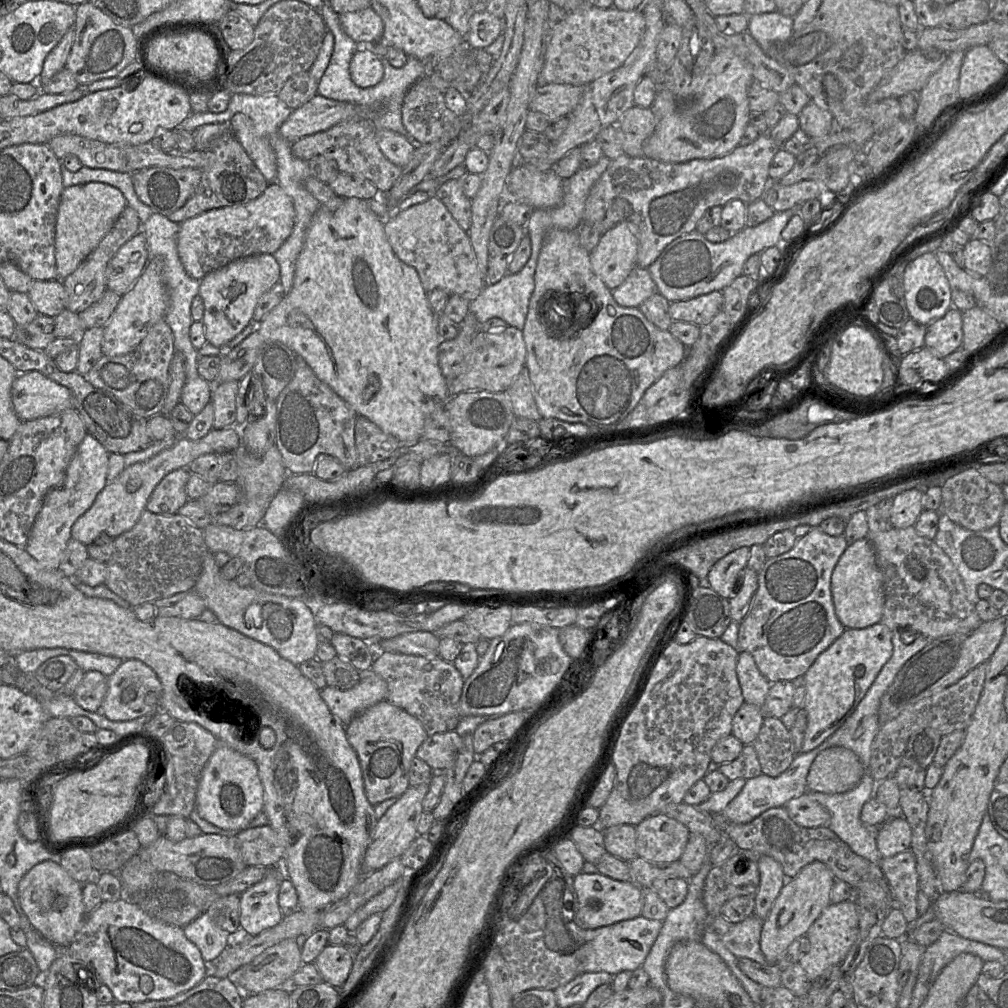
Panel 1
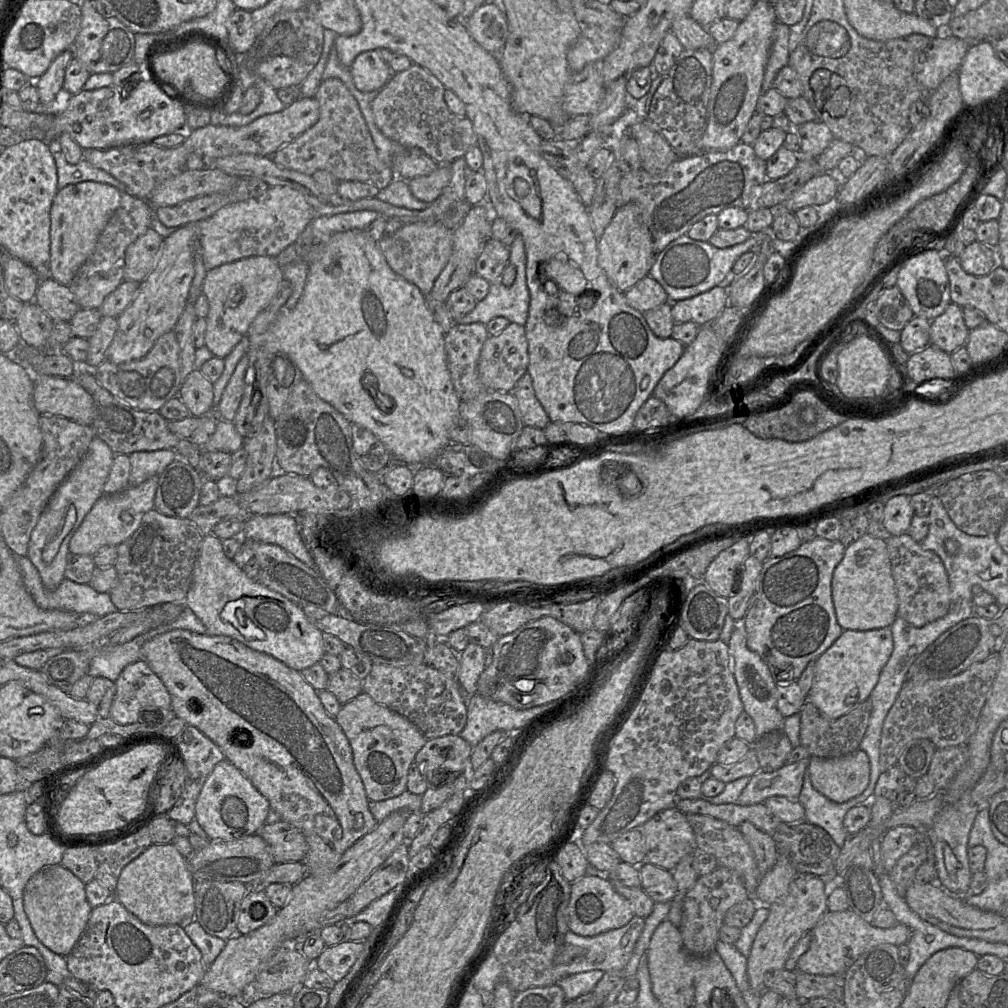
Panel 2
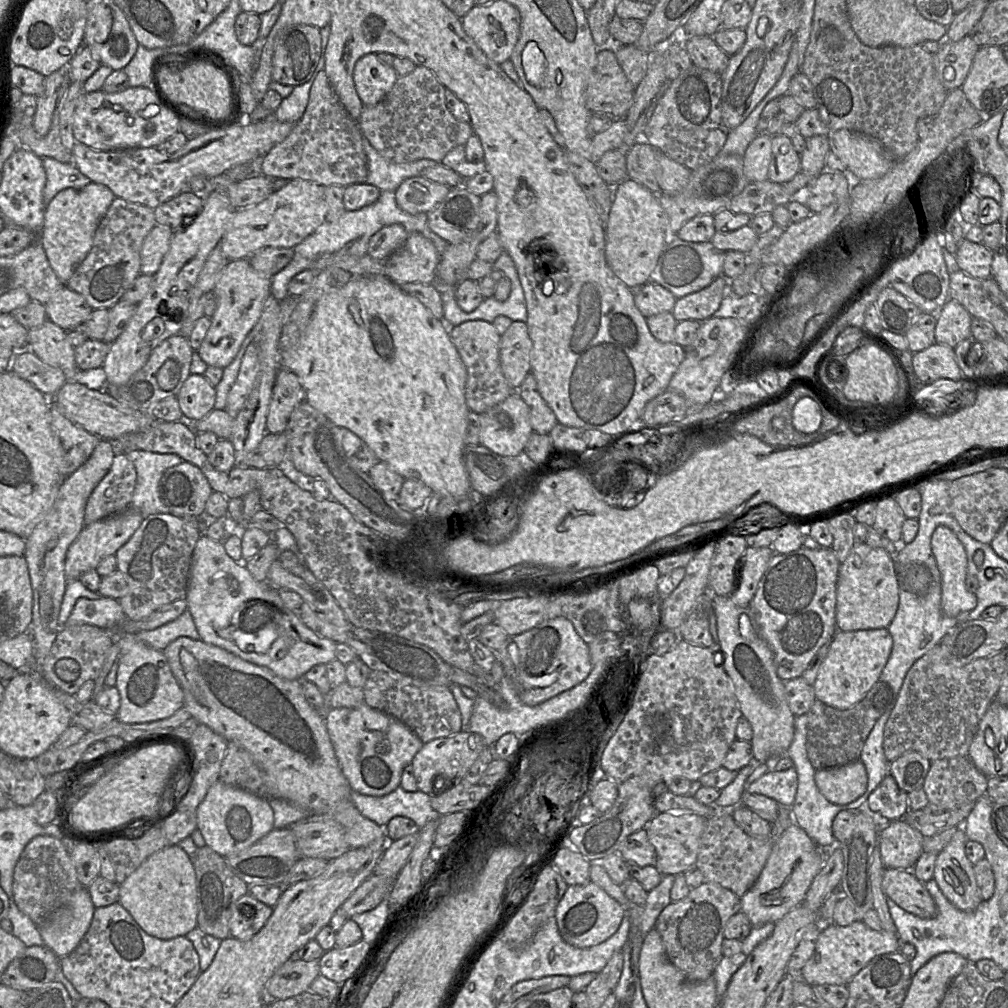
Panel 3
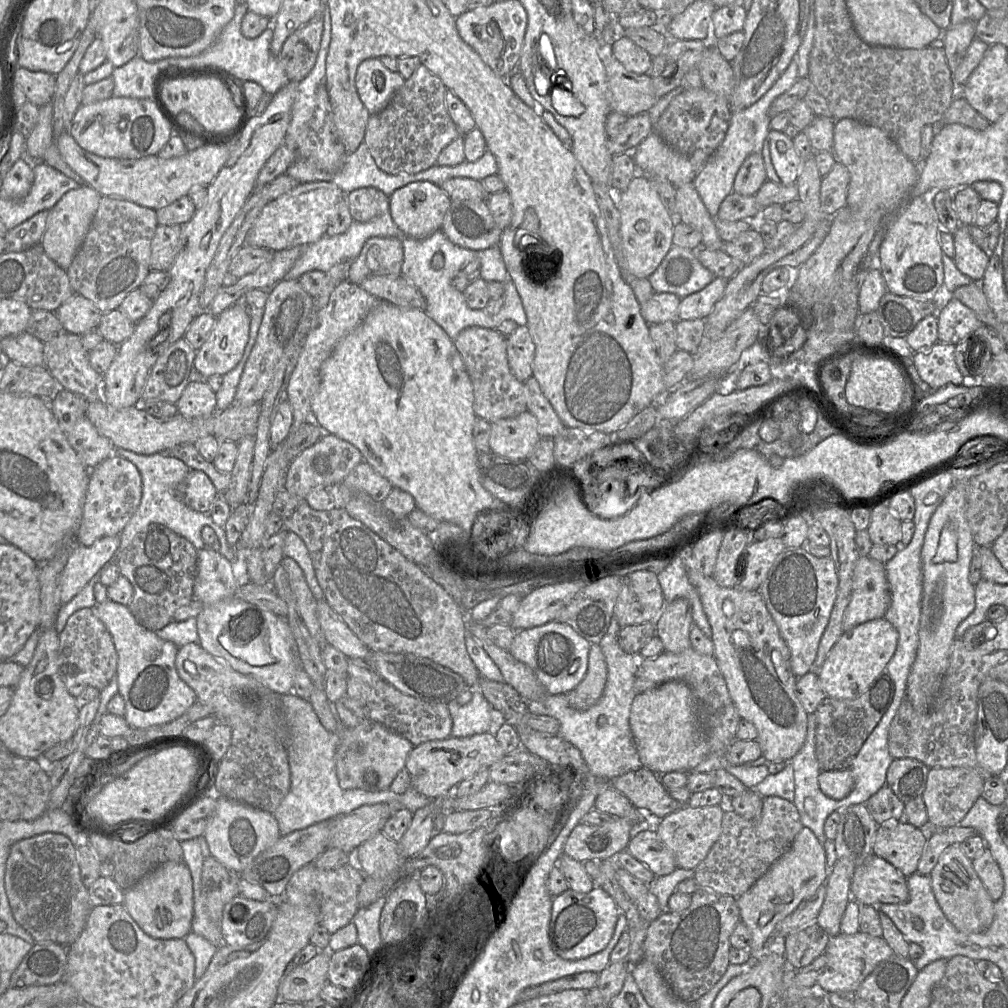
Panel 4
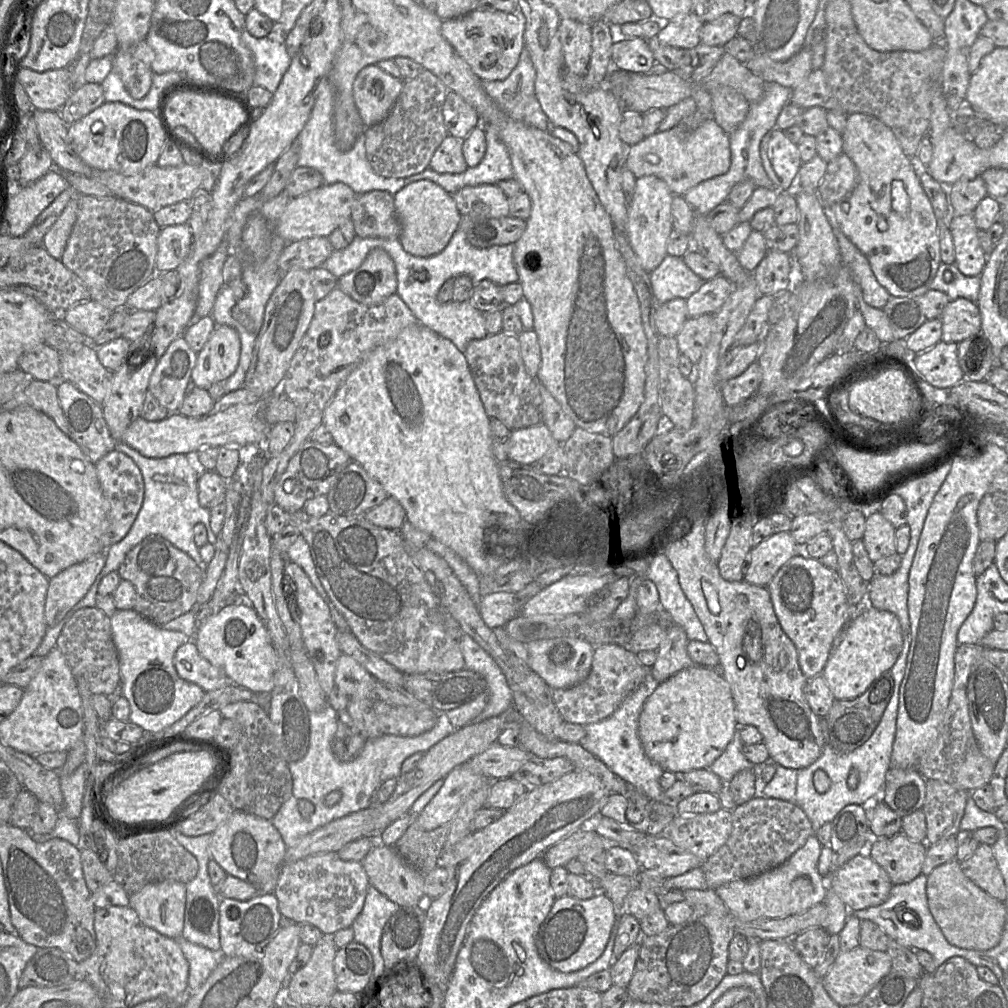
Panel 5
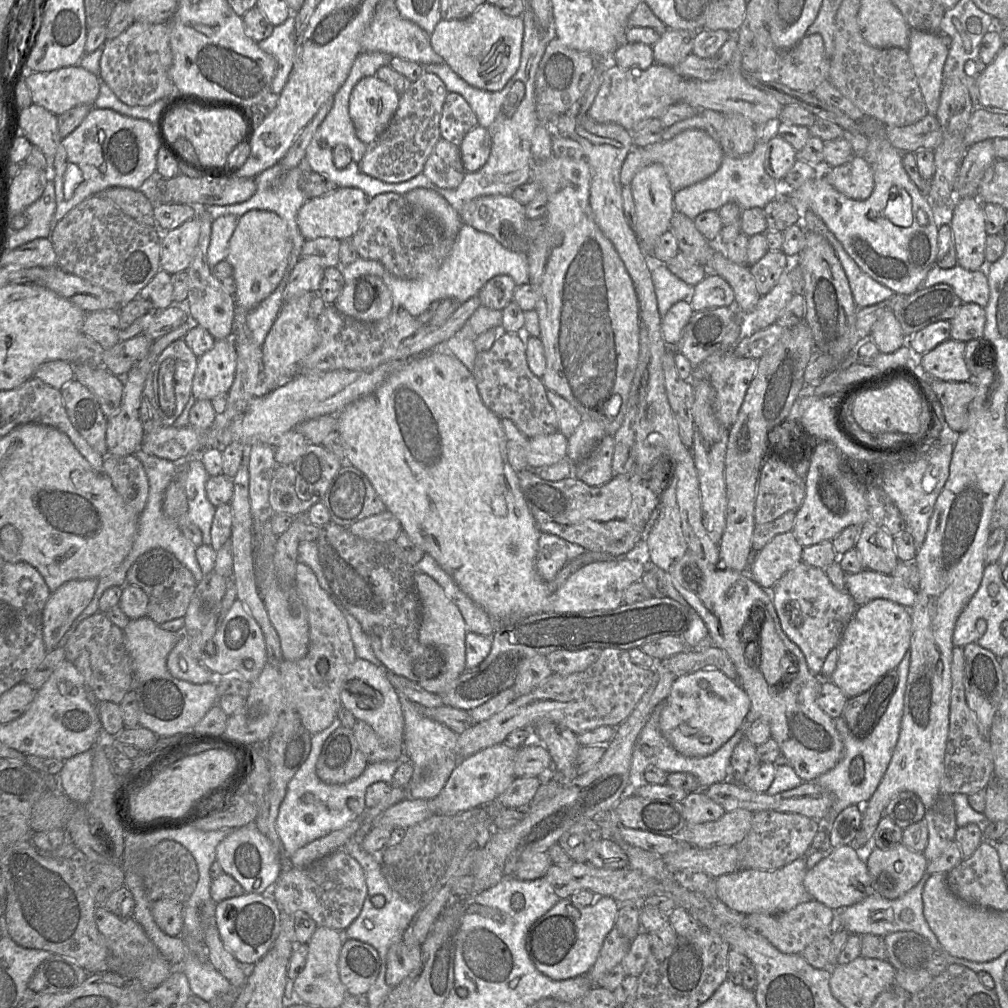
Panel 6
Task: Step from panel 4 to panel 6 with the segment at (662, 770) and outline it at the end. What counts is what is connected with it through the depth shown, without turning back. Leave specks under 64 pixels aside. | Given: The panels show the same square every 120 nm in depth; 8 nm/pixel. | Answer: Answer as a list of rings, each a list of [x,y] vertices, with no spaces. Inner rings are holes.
[[[702,668],[674,680],[660,715],[661,733],[682,755],[708,756],[745,726],[750,706],[748,695],[737,681],[717,668]]]

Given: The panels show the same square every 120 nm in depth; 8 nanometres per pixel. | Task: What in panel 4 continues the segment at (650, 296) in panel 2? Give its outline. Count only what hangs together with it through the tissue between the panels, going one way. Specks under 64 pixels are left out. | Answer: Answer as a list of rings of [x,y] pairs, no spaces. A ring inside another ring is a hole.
[[[654,293],[644,304],[640,305],[641,315],[650,324],[659,324],[667,321],[677,322],[680,300],[673,293]]]

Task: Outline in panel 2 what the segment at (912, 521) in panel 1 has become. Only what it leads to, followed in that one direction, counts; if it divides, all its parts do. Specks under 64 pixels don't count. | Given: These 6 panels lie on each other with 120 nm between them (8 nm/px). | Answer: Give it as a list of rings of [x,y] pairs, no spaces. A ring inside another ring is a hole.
[[[897,495],[885,504],[882,523],[892,536],[900,536],[909,531],[915,514],[910,498],[907,495]]]

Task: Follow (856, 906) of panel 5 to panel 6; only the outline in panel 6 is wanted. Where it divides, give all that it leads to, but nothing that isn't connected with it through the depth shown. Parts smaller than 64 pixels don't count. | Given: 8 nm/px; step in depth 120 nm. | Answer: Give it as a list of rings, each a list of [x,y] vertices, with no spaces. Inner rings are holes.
[[[850,845],[835,848],[831,854],[822,859],[812,869],[807,870],[804,887],[813,900],[832,910],[852,906],[874,892],[866,863],[859,859],[856,850]]]

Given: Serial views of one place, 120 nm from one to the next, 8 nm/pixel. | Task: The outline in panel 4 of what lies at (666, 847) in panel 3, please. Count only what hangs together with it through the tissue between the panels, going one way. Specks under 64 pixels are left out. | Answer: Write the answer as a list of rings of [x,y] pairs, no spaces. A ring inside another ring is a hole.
[[[683,805],[662,819],[653,821],[653,827],[661,841],[674,854],[677,867],[694,870],[718,840],[724,812],[720,805],[705,807]]]

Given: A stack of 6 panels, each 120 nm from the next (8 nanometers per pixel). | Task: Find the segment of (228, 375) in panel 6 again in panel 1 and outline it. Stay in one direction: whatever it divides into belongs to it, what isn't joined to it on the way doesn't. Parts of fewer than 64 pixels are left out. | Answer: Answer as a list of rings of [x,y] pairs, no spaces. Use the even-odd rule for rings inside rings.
[[[258,254],[237,259],[211,271],[200,280],[199,295],[204,303],[205,337],[209,344],[224,348],[253,320],[255,307],[264,293],[280,280],[280,267],[272,254]]]

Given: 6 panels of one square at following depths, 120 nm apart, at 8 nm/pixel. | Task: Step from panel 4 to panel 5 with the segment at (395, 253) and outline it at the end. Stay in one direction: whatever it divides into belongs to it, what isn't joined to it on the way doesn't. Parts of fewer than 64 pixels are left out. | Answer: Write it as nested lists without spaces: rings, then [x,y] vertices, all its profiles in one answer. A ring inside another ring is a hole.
[[[377,248],[372,250],[359,268],[338,278],[340,290],[356,302],[375,306],[397,290],[397,275],[389,254]]]

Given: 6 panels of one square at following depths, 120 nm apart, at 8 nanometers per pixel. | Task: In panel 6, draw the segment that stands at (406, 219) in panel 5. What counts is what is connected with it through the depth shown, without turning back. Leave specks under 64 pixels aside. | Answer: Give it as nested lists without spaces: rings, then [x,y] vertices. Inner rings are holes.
[[[415,188],[406,193],[407,202],[419,214],[433,218],[444,236],[455,241],[464,224],[460,214],[440,194],[426,188]]]

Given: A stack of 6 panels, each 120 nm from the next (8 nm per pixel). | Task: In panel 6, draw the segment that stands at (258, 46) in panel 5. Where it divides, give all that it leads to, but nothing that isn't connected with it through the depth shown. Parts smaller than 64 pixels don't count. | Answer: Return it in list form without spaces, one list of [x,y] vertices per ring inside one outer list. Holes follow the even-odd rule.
[[[291,14],[282,24],[275,26],[272,34],[259,41],[258,46],[273,56],[277,71],[272,82],[272,92],[280,94],[294,65],[296,47],[295,15]]]

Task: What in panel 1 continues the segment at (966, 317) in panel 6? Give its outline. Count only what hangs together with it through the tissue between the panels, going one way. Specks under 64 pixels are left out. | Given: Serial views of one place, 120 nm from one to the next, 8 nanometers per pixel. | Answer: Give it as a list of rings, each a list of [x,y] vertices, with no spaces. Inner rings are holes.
[[[954,307],[926,328],[925,347],[940,358],[945,358],[960,349],[962,342],[962,313]]]

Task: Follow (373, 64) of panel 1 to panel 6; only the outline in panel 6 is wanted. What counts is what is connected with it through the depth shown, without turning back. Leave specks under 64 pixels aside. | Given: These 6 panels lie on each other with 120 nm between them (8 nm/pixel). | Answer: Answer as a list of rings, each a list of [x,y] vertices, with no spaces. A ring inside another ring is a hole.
[[[375,75],[361,79],[350,95],[349,115],[357,137],[366,145],[388,127],[399,105],[400,95]]]

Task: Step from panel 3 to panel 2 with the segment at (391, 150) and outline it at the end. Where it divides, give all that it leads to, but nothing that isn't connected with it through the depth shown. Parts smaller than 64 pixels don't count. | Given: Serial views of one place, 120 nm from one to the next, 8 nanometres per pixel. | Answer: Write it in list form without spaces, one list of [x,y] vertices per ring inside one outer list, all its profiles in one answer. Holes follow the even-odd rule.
[[[412,64],[405,71],[393,73],[371,104],[376,126],[387,138],[403,146],[421,149],[438,164],[451,164],[477,145],[477,136],[467,116],[459,117],[449,110],[444,100],[444,90],[445,87],[434,75],[416,64]]]

